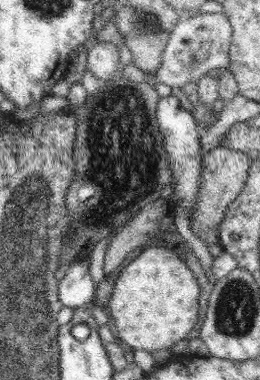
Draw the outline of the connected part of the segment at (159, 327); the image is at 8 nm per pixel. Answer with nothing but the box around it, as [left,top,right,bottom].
[106,247,200,351]

